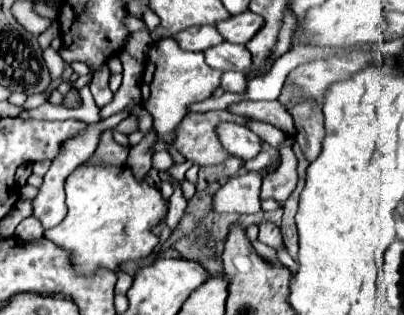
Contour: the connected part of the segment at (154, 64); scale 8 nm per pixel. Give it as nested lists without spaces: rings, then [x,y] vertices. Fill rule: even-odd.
[[[173,37],[159,39],[149,45],[147,57],[145,57],[145,71],[141,81],[141,93],[143,93],[143,107],[153,115],[153,127],[157,137],[161,137],[163,143],[169,145],[169,153],[175,159],[175,163],[183,163],[183,155],[173,149],[175,141],[175,129],[183,121],[183,117],[189,111],[191,103],[205,101],[213,95],[213,91],[221,83],[223,71],[213,69],[205,63],[203,53],[191,53],[181,49]]]

